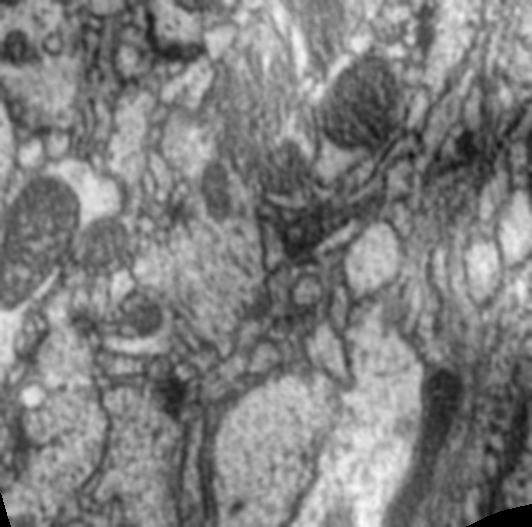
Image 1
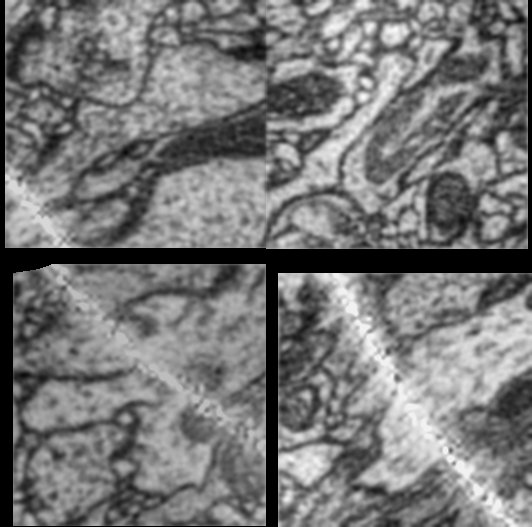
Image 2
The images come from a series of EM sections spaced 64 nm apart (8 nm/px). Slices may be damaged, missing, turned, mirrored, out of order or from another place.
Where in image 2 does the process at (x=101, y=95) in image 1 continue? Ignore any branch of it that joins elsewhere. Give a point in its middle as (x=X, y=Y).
(x=333, y=25)

